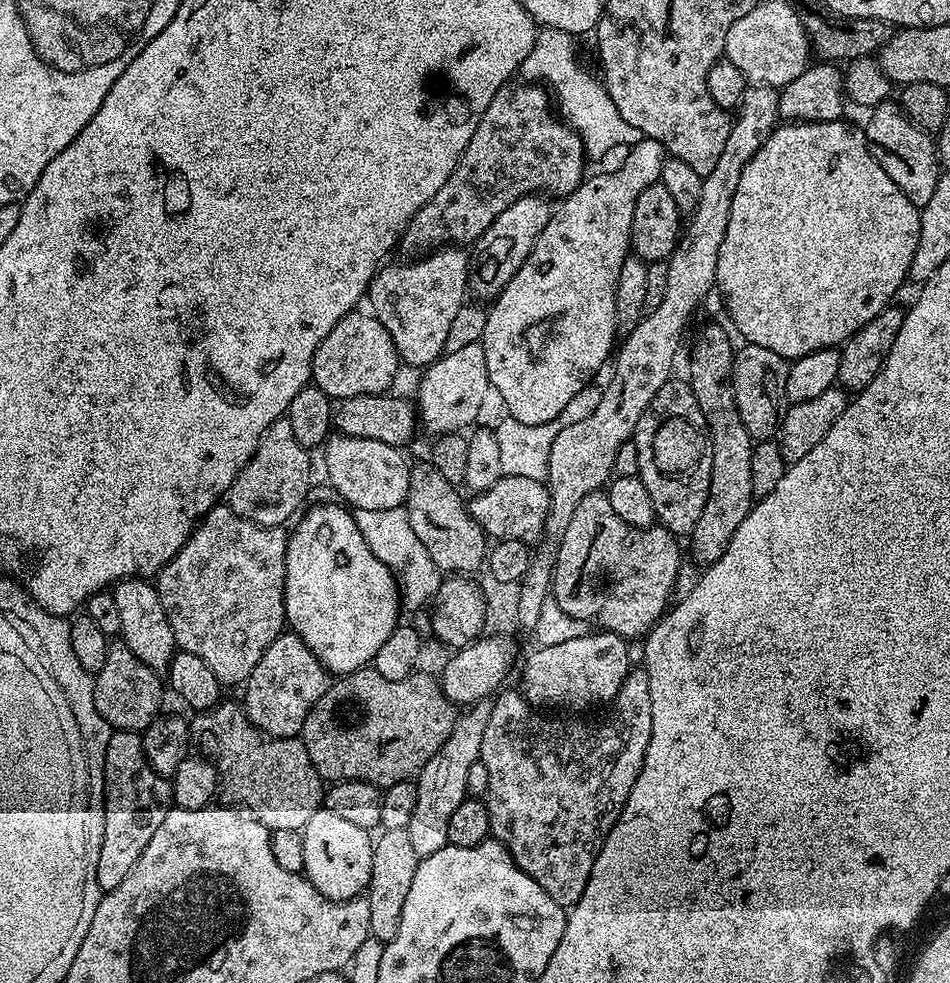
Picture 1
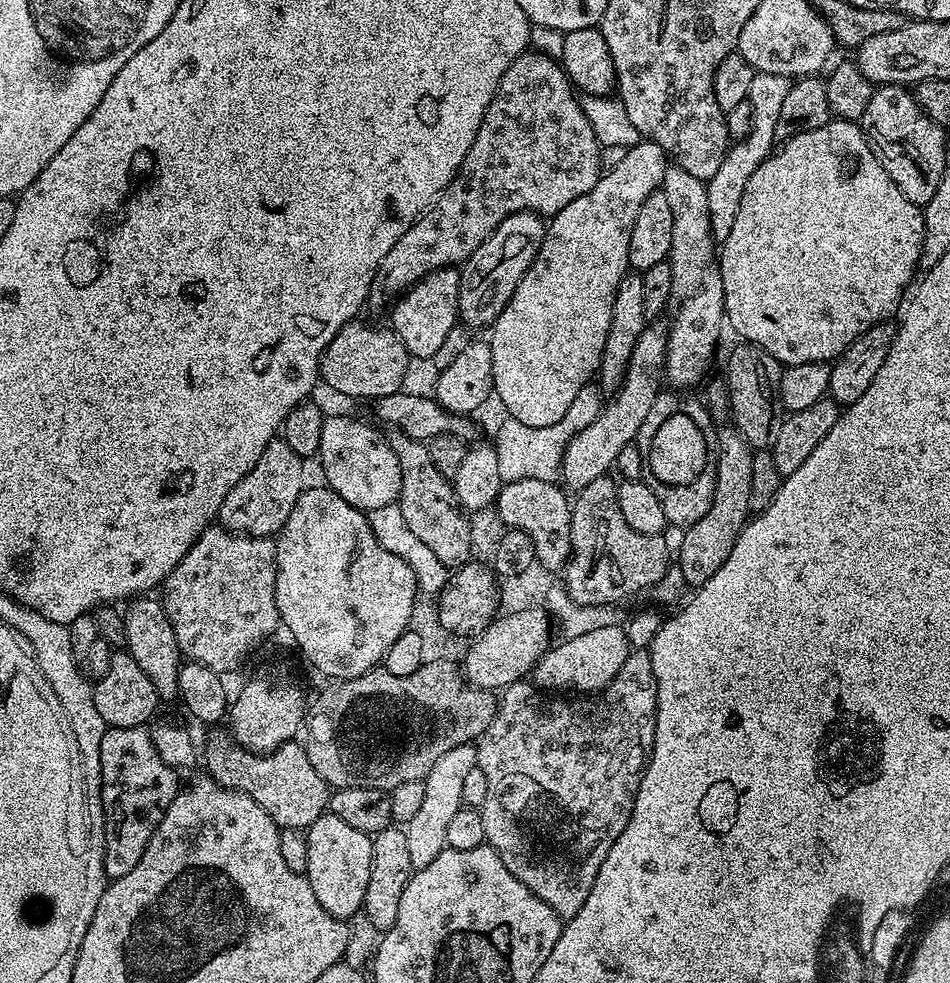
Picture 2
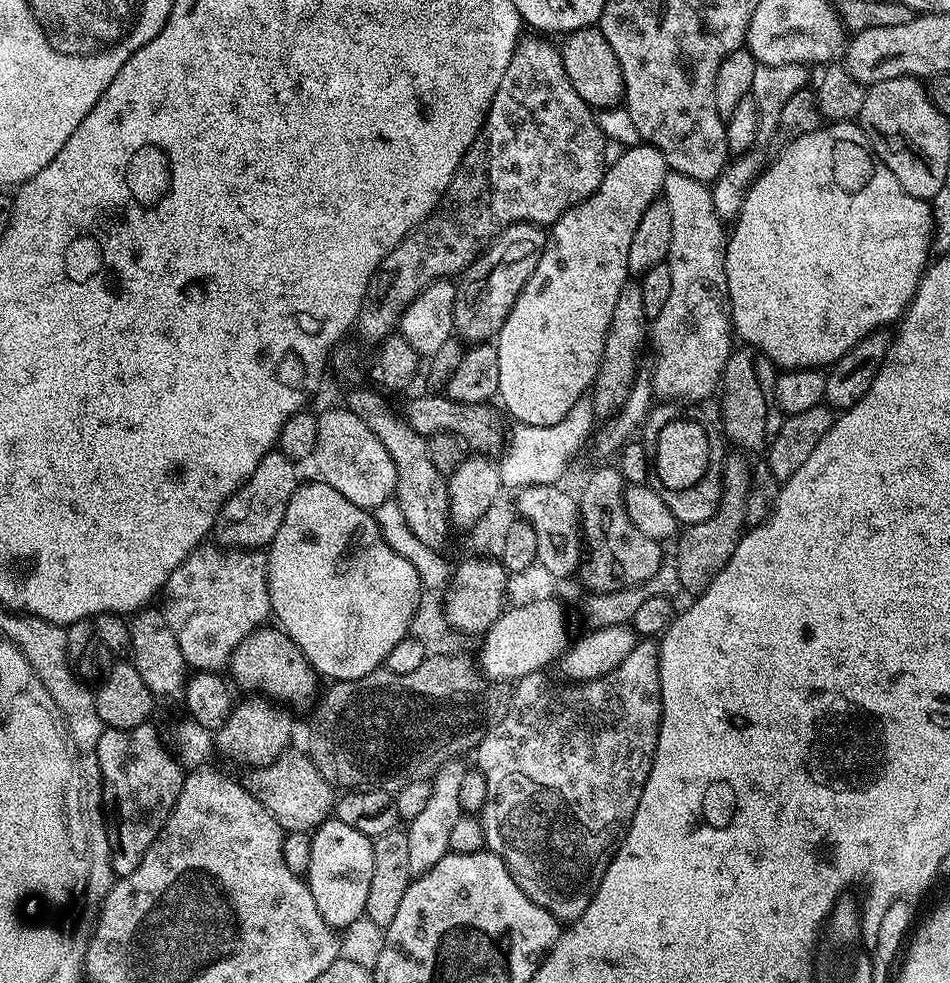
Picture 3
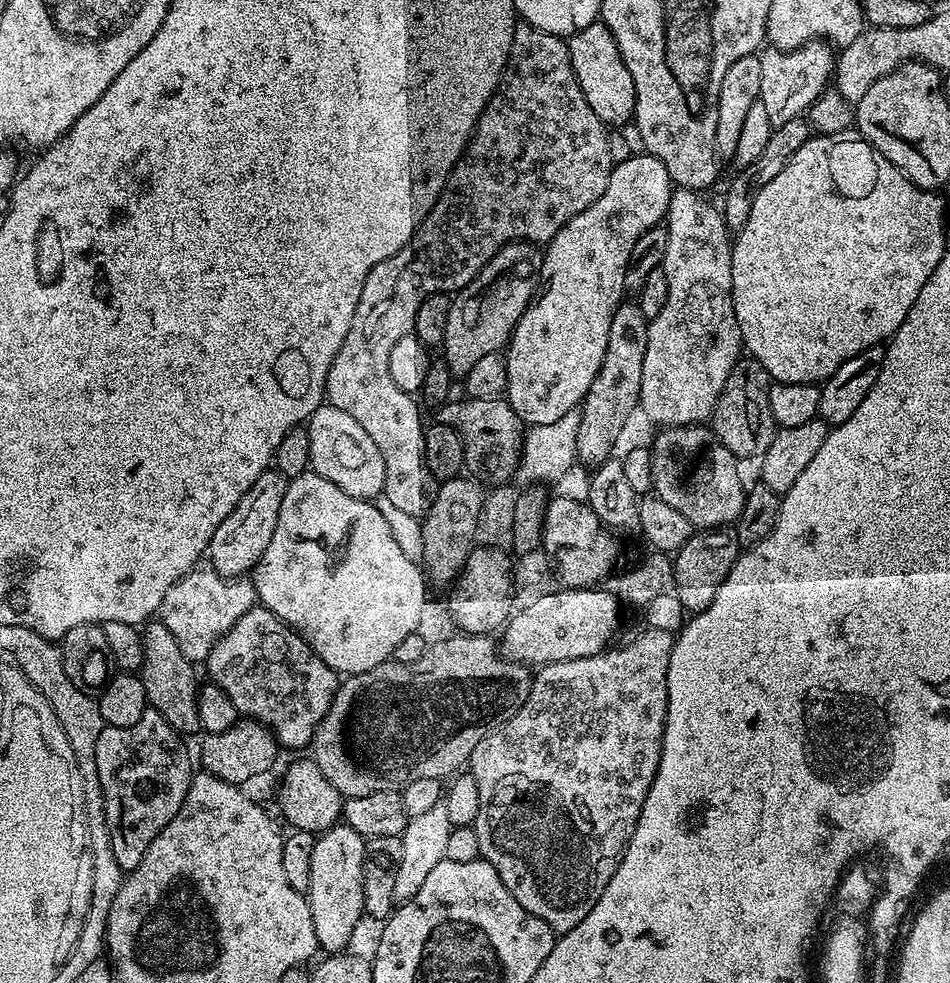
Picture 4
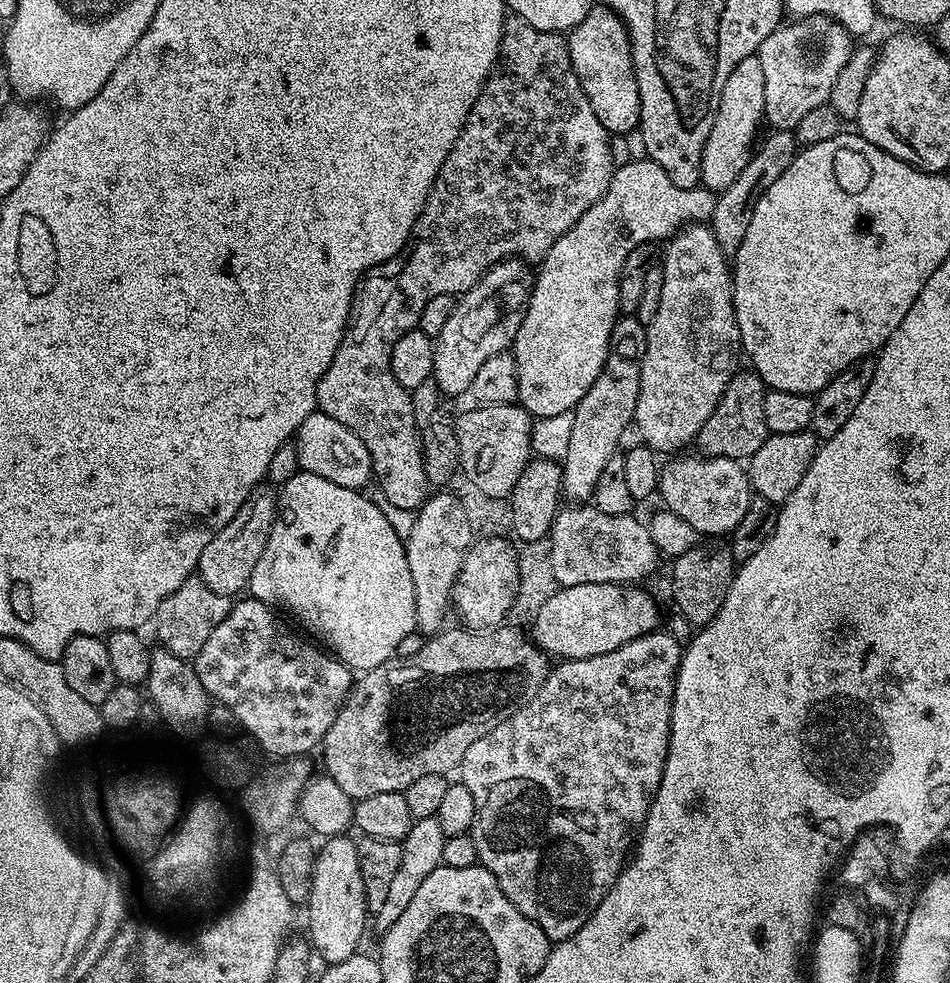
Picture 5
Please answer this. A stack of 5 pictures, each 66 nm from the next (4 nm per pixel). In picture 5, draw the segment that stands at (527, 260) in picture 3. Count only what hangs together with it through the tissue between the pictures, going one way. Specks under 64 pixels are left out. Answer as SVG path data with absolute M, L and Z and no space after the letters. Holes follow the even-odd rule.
M513 258L510 260L499 260L497 264L495 264L490 271L483 278L476 283L468 292L463 293L455 301L452 313L450 314L450 318L446 318L446 326L442 326L442 330L438 333L434 338L434 343L432 349L434 350L434 370L432 371L432 379L435 380L436 385L438 386L438 390L445 396L460 396L469 391L472 387L472 383L474 382L474 377L478 375L478 370L482 370L482 365L486 362L486 358L494 358L494 354L498 354L499 352L507 352L509 349L513 347L516 343L516 335L518 334L518 330L522 326L522 318L524 317L525 310L528 309L528 298L532 291L532 285L534 283L534 272L525 261L519 258Z

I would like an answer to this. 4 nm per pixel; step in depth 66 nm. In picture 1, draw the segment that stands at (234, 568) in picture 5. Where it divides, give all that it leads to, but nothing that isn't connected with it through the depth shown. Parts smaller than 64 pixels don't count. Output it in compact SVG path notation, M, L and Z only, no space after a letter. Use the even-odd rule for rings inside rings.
M287 418L276 420L258 442L258 450L254 450L250 462L246 462L228 489L228 507L233 508L237 516L245 516L267 528L287 525L287 520L291 521L305 507L304 499L312 484L312 456L313 453L294 438L294 430Z

